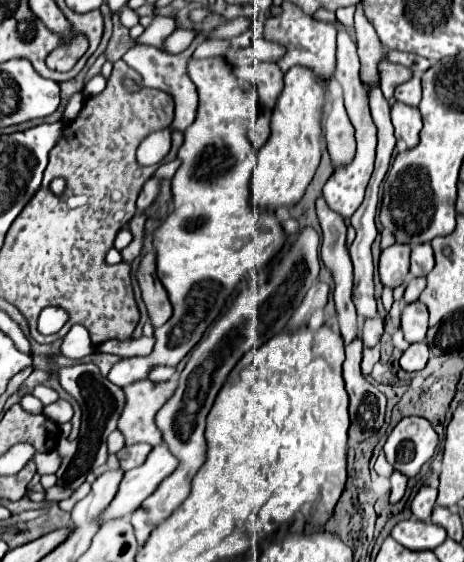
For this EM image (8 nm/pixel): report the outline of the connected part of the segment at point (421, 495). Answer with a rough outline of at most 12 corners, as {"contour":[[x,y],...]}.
{"contour":[[420,487],[412,513],[428,521],[436,503],[436,489]]}

